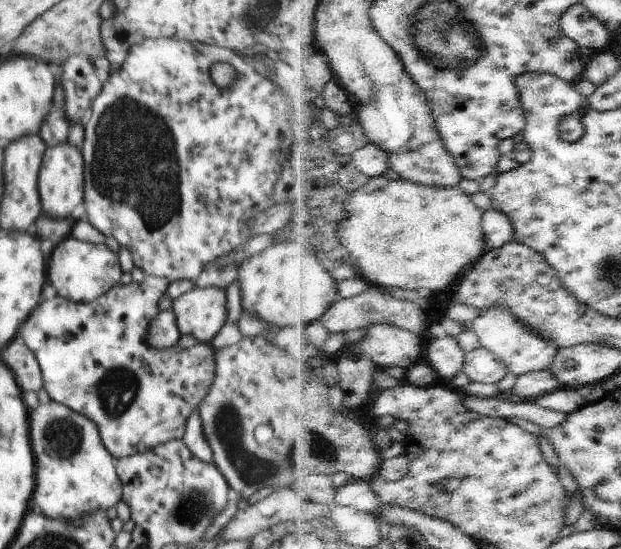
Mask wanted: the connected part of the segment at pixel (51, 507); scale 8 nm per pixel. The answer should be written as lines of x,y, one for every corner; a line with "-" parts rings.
50,400
29,412
29,425
35,455
37,505
45,515
53,519
79,519
99,509
107,511
122,500
116,461
103,445
94,421

